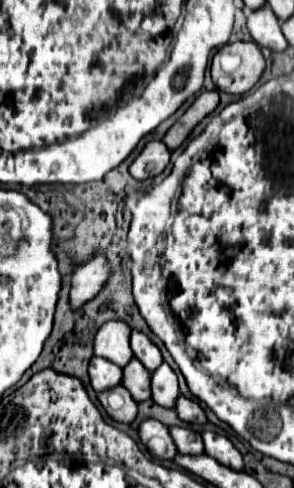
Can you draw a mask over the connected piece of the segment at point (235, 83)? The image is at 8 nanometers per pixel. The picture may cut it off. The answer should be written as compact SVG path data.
M254 41L228 43L212 59L212 81L218 91L242 95L250 91L264 71L264 57Z

